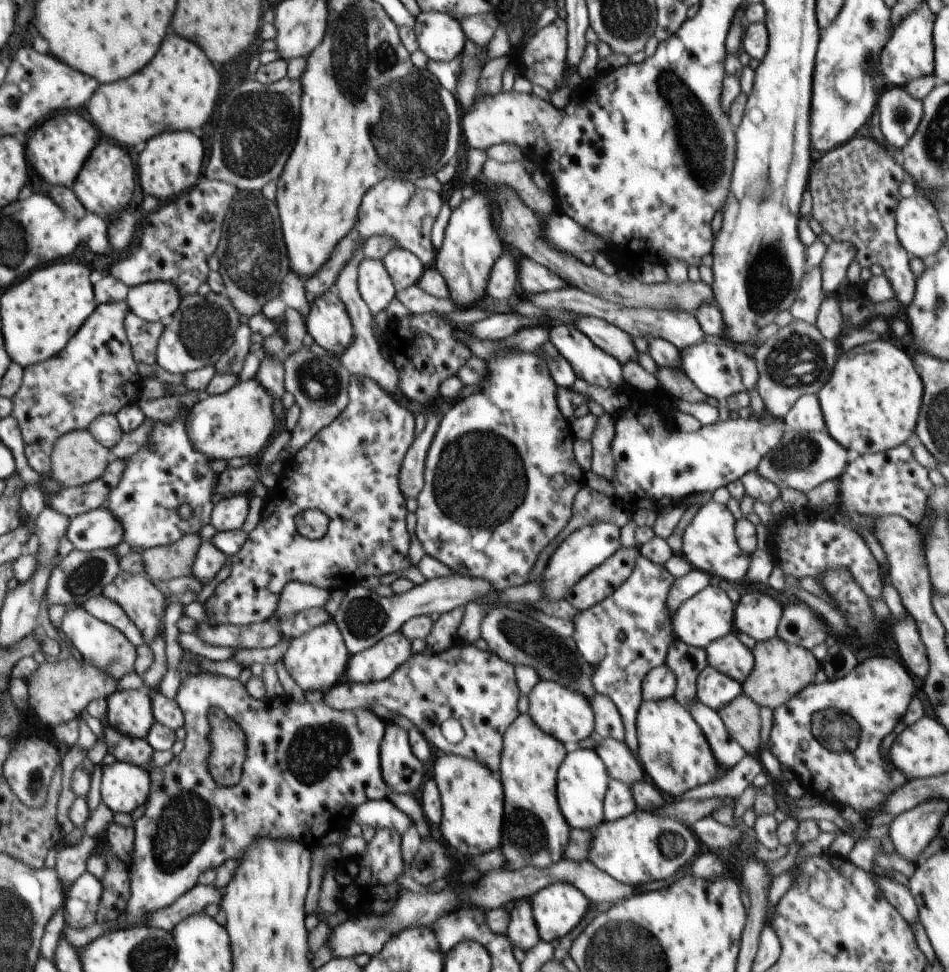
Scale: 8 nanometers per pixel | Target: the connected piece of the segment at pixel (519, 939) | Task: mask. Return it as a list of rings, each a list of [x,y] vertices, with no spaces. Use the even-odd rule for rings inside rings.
[[[527,898],[516,900],[510,906],[510,923],[505,936],[512,947],[520,948],[524,953],[534,948],[541,939],[533,918],[531,902]]]

